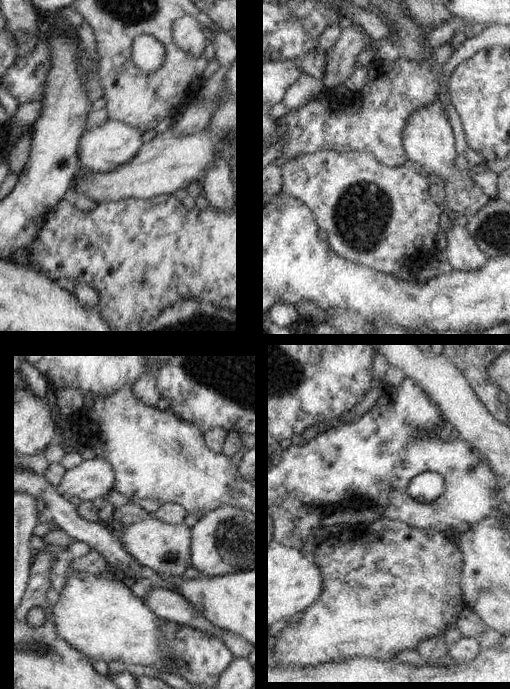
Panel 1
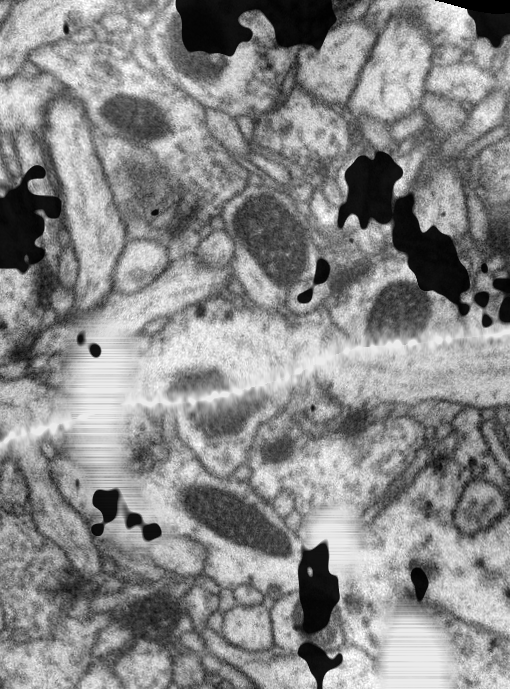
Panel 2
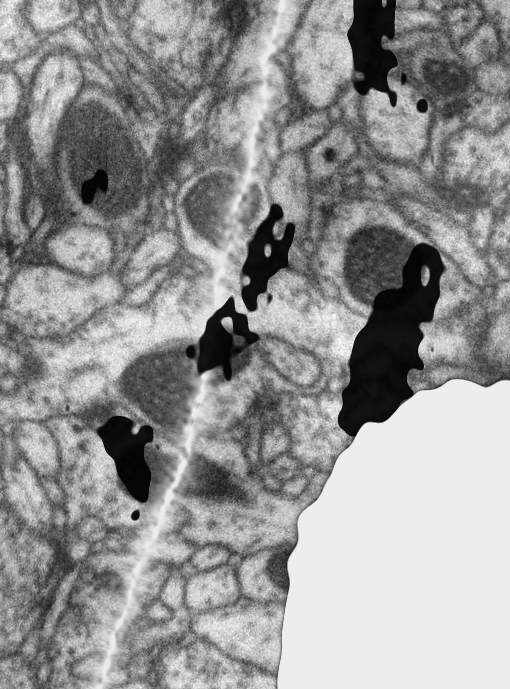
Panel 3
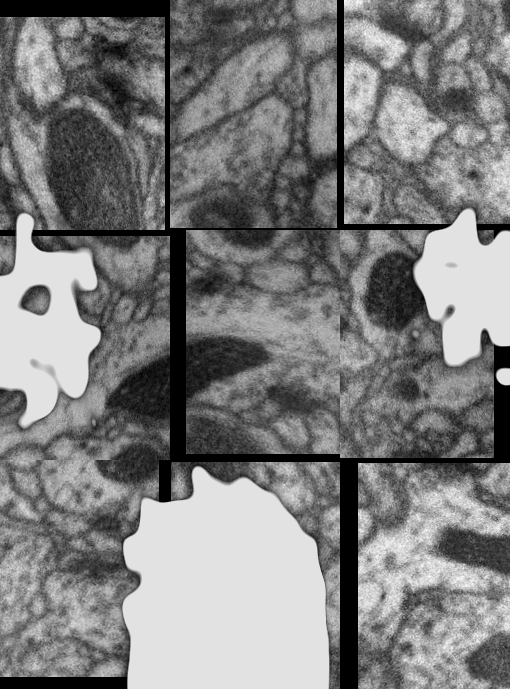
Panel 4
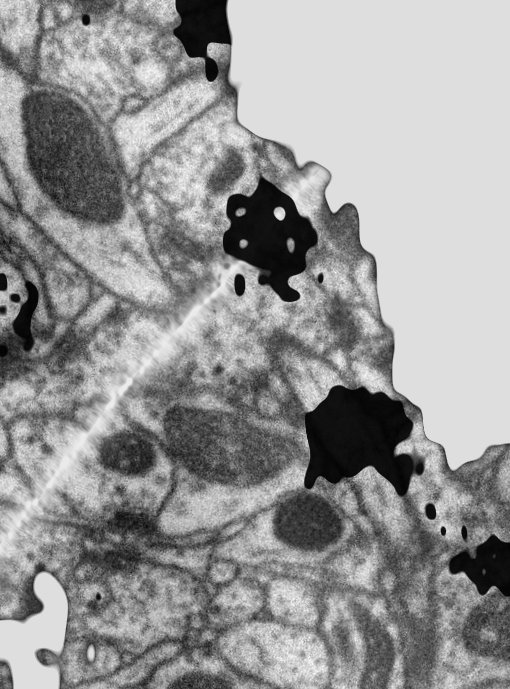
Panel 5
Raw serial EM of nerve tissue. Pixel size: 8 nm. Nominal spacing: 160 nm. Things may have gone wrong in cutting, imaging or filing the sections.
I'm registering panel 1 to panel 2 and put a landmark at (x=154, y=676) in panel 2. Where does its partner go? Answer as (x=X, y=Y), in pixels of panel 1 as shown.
(x=50, y=578)

